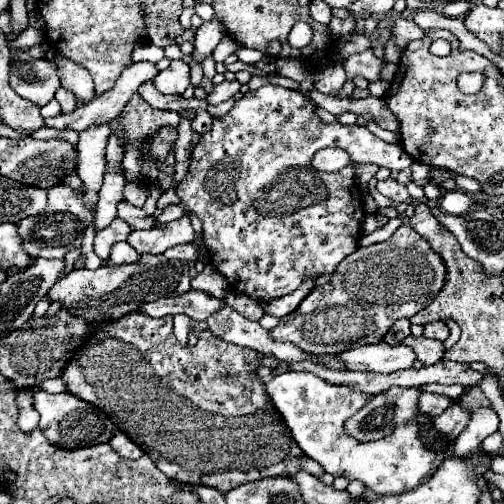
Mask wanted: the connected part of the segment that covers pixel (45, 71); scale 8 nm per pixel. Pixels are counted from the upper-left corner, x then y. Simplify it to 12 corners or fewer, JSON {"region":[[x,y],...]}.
{"region":[[16,51],[12,89],[38,107],[60,87],[56,65]]}

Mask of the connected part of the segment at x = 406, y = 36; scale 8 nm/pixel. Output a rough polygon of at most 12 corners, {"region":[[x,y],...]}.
{"region":[[398,17],[390,29],[394,41],[404,49],[422,39],[424,31],[410,19]]}

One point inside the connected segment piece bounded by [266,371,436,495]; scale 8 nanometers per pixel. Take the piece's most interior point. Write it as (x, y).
(314, 411)

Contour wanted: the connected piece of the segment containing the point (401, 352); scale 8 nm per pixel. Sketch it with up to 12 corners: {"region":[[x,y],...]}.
{"region":[[364,345],[336,355],[348,371],[394,373],[412,367],[406,345]]}

